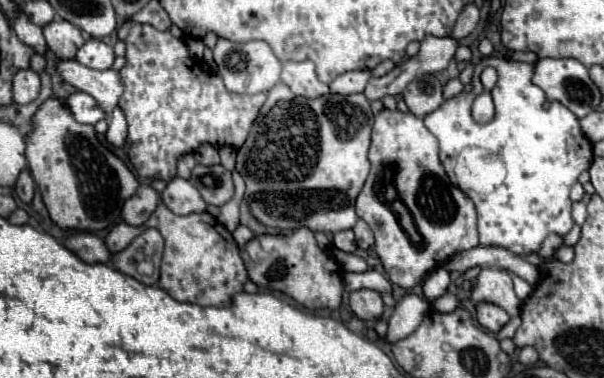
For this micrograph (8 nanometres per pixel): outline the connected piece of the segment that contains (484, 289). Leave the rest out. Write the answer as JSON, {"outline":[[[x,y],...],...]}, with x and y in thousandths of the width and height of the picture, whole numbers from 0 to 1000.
{"outline":[[[801,706],[791,722],[788,759],[781,765],[778,791],[785,802],[791,802],[791,796],[821,802],[841,833],[858,833],[861,828],[861,791],[854,786],[851,759],[848,759],[848,728],[834,712]]]}

